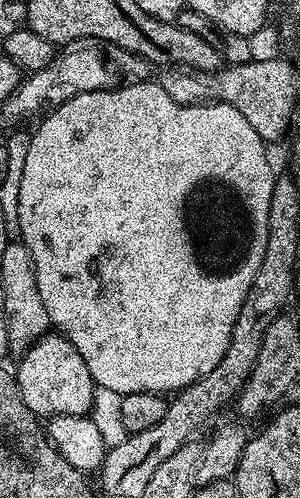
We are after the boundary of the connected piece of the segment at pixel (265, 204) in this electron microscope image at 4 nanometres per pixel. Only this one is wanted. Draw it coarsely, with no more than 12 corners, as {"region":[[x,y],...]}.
{"region":[[153,80],[29,134],[20,241],[100,388],[227,352],[185,232],[269,211],[267,143]]}

